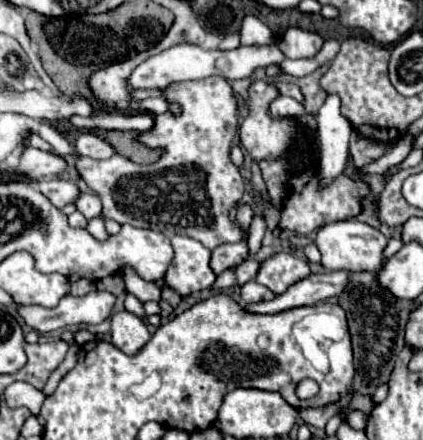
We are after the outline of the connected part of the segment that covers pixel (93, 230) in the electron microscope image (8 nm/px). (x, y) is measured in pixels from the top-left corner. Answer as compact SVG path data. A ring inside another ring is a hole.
M94 218L94 220L90 220L88 222L88 226L86 226L86 230L96 238L96 240L108 240L108 232L106 232L106 228L104 228L104 220L102 218Z

